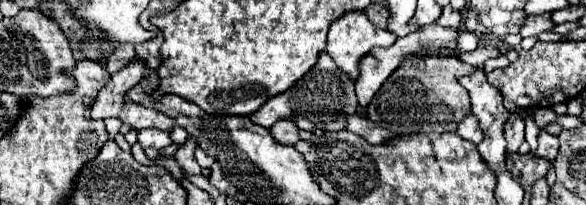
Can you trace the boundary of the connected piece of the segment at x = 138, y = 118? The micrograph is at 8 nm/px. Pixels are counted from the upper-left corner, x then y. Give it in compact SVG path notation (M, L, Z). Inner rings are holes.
M130 98L124 100L122 112L118 118L122 124L132 126L134 130L142 130L142 128L168 130L172 134L172 142L178 146L182 146L186 142L186 130L182 130L170 116L166 116L158 110L148 110L144 106L140 106L138 102L132 102Z

